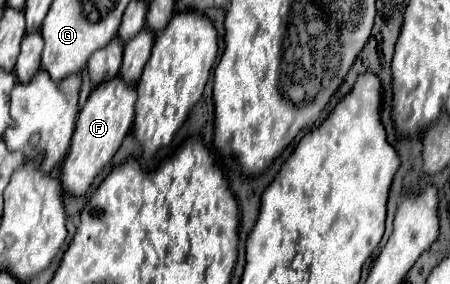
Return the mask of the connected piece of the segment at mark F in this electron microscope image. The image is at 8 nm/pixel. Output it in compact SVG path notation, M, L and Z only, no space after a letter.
M115 76L113 80L99 84L91 92L85 106L79 112L71 148L69 148L69 154L67 154L63 170L61 170L61 184L63 184L65 192L69 192L73 196L85 194L85 190L95 180L95 176L111 162L113 154L117 152L123 138L127 136L127 132L133 126L135 100L137 100L135 86L127 84L121 76Z

